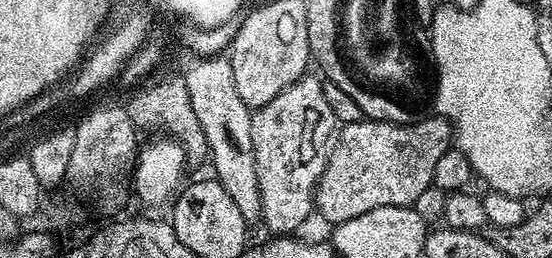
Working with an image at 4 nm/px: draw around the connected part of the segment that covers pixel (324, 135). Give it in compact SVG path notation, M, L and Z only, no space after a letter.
M306 75L279 91L279 95L275 95L275 99L271 99L271 103L267 103L262 109L252 110L251 147L255 151L255 161L251 164L251 173L259 179L260 220L265 221L270 234L296 234L296 229L309 216L314 216L317 184L327 167L331 142L339 128L337 113L324 88L326 86L320 76Z

